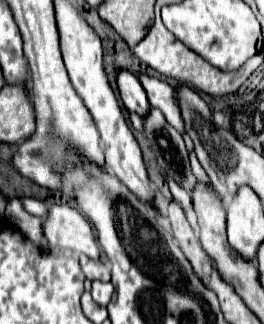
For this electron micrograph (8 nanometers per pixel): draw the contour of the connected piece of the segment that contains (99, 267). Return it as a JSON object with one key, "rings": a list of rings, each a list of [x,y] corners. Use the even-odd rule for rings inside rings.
{"rings":[[[82,254],[80,256],[80,266],[82,266],[88,280],[102,280],[102,282],[110,280],[110,268],[102,260],[90,260],[88,256]]]}

